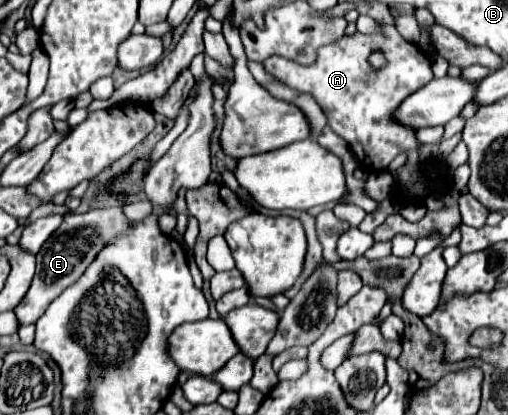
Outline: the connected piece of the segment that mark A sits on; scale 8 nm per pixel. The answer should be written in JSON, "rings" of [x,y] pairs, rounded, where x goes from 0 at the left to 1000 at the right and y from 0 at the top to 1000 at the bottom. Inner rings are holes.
{"rings":[[[746,51],[746,80],[707,80],[679,84],[663,104],[628,113],[624,152],[612,161],[593,161],[589,152],[533,133],[518,147],[518,161],[533,186],[549,200],[593,219],[612,224],[644,282],[644,301],[683,340],[699,378],[726,407],[726,412],[754,412],[766,402],[774,378],[789,364],[801,364],[805,393],[825,398],[821,378],[821,335],[817,316],[793,306],[770,287],[770,267],[813,219],[833,210],[852,190],[848,147],[837,128],[825,123],[821,108],[801,104],[778,70],[774,55]],[[750,118],[762,137],[762,157],[754,166],[734,166],[722,152],[730,123]]]}

